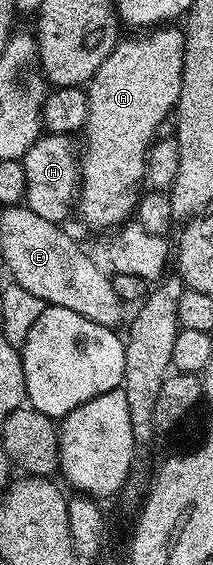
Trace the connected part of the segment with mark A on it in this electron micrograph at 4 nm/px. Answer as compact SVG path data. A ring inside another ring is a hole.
M162 26L138 34L135 40L119 39L112 54L104 58L100 70L86 88L88 116L84 129L86 149L80 152L80 187L76 212L90 228L114 228L127 223L135 215L138 198L146 179L146 153L159 135L158 127L175 111L180 98L180 78L184 70L185 31L178 26Z

